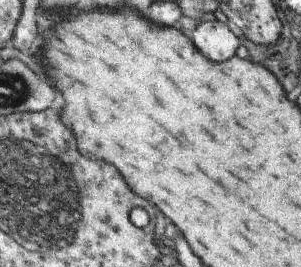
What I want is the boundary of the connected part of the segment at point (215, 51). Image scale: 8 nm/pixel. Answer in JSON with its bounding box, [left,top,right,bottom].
[191,20,239,62]

